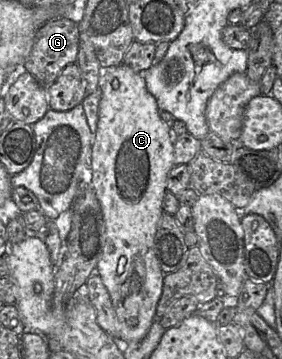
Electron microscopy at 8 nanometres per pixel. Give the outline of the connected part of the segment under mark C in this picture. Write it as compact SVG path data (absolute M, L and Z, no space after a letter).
M123 63L112 67L114 69L106 74L105 84L99 87L101 100L91 157L92 187L105 223L105 241L95 273L101 276L110 294L119 322L119 342L129 343L142 340L147 335L162 294L165 274L155 255L154 238L163 213L167 175L177 164L168 126L161 119L157 101L148 91L142 75Z

